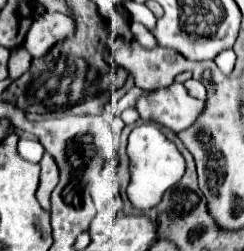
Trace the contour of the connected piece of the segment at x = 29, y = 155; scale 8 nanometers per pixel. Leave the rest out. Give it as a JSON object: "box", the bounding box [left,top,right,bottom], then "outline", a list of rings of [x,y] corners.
{"box":[18,140,44,162],"outline":[[[20,140],[18,154],[28,162],[40,162],[40,158],[44,156],[44,148],[38,144],[38,140]]]}

